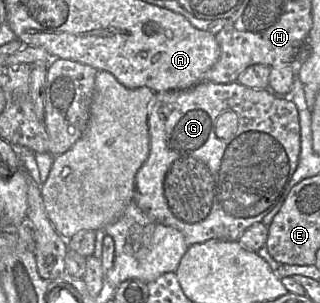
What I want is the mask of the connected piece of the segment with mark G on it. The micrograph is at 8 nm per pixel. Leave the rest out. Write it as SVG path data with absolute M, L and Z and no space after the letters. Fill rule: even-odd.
M202 81L185 90L157 92L148 114L150 138L149 155L135 176L133 201L155 222L171 226L180 231L188 246L206 242L210 239L237 241L240 235L253 224L260 222L278 203L282 192L296 170L300 154L300 124L297 107L288 97L276 95L271 90L246 87L237 81L215 83ZM225 111L233 111L238 116L238 127L229 139L219 139L215 126L218 117Z

